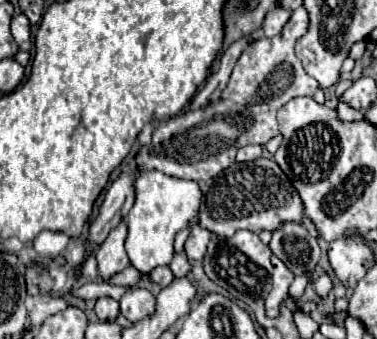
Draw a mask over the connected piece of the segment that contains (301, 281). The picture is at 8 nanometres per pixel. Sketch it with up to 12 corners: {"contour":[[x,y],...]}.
{"contour":[[309,274],[295,276],[289,296],[301,298],[309,284]]}

